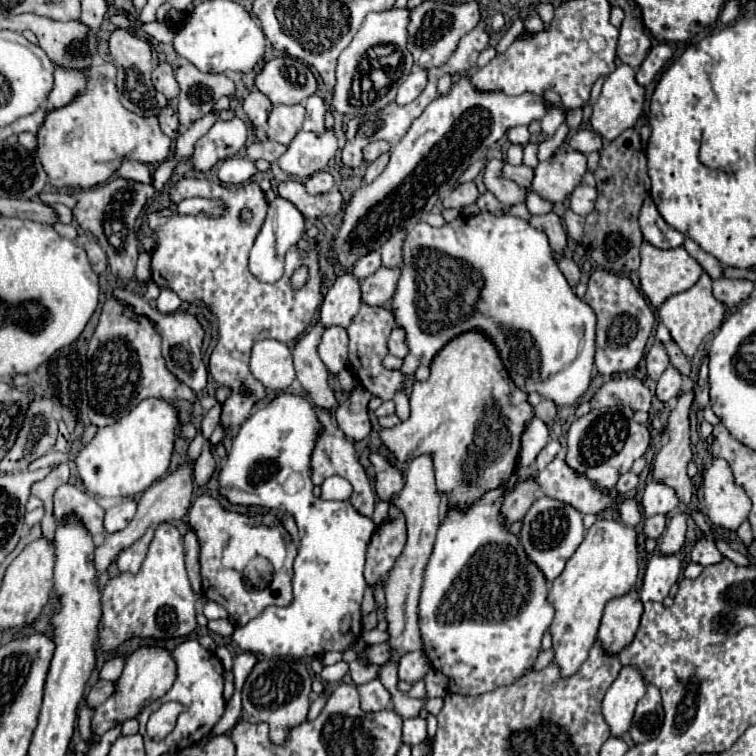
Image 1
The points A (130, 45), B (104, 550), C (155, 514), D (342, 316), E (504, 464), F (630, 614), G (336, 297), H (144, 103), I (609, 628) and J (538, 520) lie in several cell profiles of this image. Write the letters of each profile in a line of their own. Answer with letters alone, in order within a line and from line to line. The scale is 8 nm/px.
A H
B C
D G
E
F I
J

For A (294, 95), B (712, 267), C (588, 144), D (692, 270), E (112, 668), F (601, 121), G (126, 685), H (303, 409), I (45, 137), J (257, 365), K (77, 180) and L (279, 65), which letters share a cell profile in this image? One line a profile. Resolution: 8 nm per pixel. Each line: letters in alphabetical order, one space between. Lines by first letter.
A L
B
C
D
E
F
G
H
I K
J

